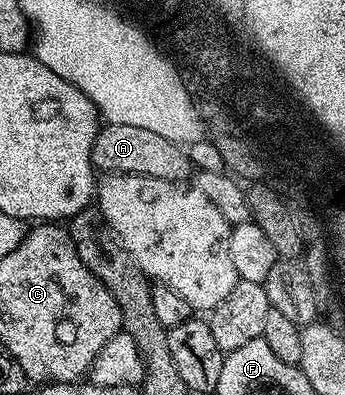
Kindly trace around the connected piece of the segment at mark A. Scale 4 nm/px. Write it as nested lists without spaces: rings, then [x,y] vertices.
[[[125,123],[104,124],[94,139],[91,164],[103,173],[144,174],[146,177],[165,179],[167,182],[186,182],[193,173],[193,166],[182,146],[165,139],[145,127]]]

